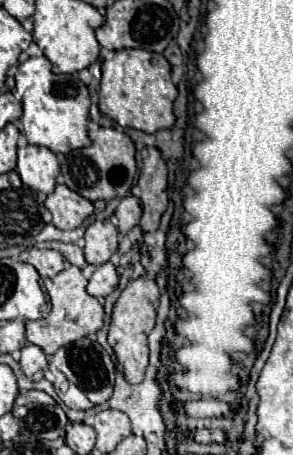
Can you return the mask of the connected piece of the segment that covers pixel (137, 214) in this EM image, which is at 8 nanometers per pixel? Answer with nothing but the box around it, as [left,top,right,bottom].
[115,195,141,235]

